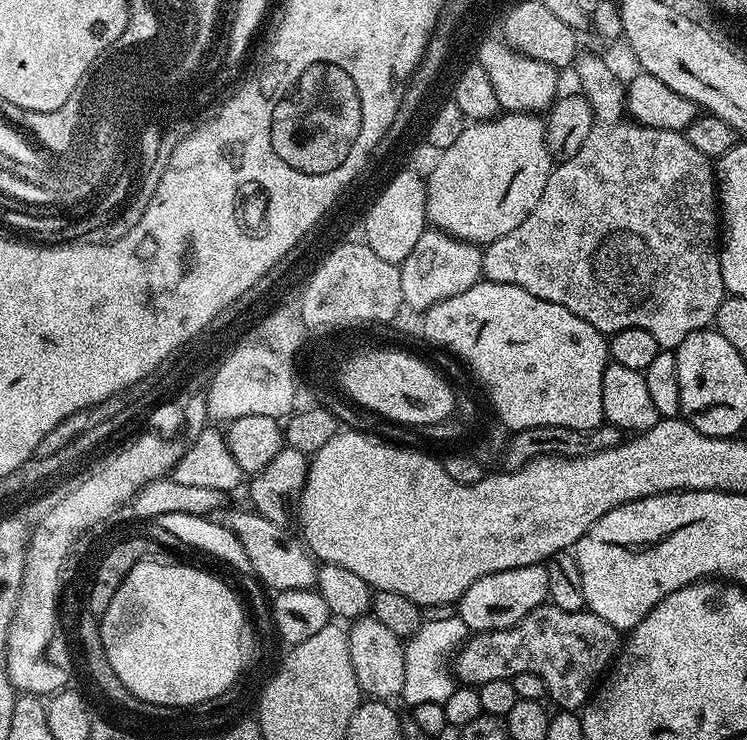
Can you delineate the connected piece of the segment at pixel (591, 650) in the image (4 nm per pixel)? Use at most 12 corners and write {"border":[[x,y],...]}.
{"border":[[539,604],[454,656],[468,686],[538,674],[580,710],[622,647],[587,610]]}

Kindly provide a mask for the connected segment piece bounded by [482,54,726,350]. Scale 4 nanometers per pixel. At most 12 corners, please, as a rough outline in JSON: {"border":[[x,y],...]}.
{"border":[[626,118],[592,125],[483,279],[661,350],[726,298],[714,164]]}

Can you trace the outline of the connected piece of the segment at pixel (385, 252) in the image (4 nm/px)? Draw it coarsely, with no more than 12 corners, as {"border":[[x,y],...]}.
{"border":[[401,170],[364,216],[362,240],[401,265],[426,230],[423,175]]}

